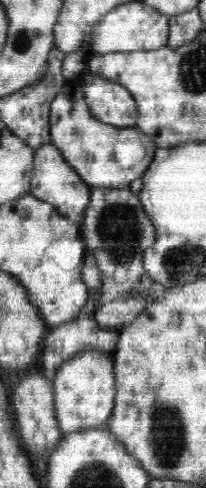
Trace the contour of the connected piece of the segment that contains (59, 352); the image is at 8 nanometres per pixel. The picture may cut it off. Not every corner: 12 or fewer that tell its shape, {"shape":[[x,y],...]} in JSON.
{"shape":[[94,316],[59,324],[45,338],[39,364],[48,378],[76,354],[112,355],[119,331]]}

